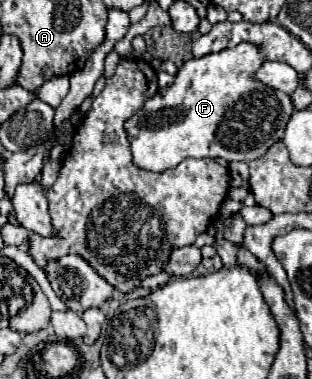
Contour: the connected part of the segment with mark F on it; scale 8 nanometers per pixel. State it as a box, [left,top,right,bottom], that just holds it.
[126,42,292,172]

